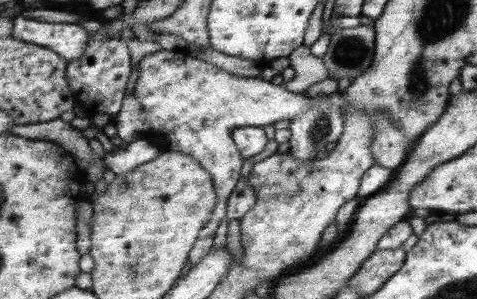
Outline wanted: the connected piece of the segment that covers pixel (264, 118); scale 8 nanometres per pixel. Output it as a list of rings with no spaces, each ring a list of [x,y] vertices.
[[[158,50],[144,56],[139,62],[139,77],[135,85],[135,97],[141,102],[145,112],[146,122],[151,124],[150,138],[166,151],[184,153],[202,163],[206,169],[213,174],[214,187],[218,193],[217,208],[213,210],[209,222],[202,230],[198,241],[194,244],[194,249],[189,257],[190,267],[200,264],[202,258],[212,252],[214,241],[216,241],[216,231],[222,225],[222,219],[227,218],[229,209],[229,199],[232,192],[236,189],[240,181],[240,171],[244,165],[245,157],[234,151],[232,136],[239,128],[245,127],[264,127],[273,125],[278,121],[294,121],[304,116],[313,105],[317,105],[314,99],[308,95],[293,93],[284,86],[274,84],[271,81],[263,81],[260,77],[239,77],[228,74],[227,71],[202,61],[192,53],[185,50]]]

